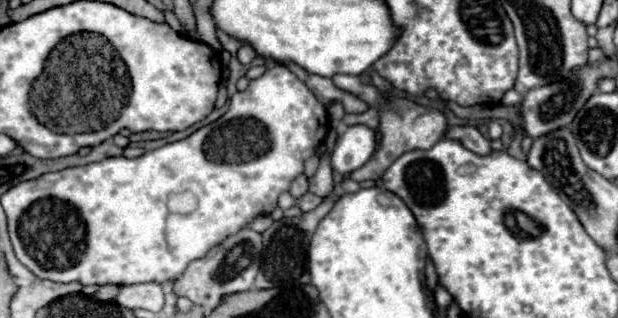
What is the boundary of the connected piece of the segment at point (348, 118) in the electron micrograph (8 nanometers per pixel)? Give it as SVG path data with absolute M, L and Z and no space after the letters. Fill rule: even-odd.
M371 106L369 110L365 110L361 114L345 114L343 122L355 122L355 124L365 124L365 126L377 128L379 126L379 112L375 106Z

